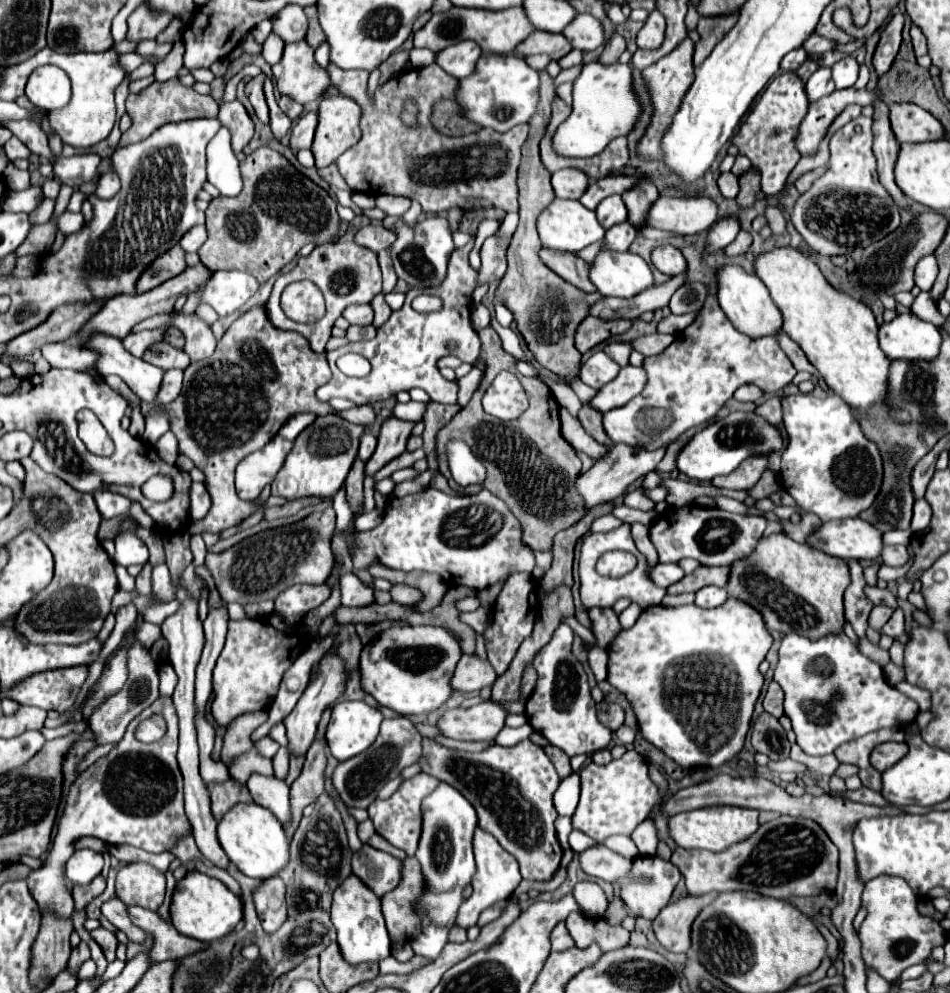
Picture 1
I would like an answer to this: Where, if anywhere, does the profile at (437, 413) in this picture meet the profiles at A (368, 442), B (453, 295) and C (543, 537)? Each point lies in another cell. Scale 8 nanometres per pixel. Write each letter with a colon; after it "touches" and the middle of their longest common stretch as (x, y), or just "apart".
A: apart
B: touches (442, 403)
C: touches (437, 435)

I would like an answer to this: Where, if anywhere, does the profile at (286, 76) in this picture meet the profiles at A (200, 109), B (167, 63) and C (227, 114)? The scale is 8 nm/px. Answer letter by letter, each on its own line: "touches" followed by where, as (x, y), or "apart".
A: apart
B: apart
C: apart

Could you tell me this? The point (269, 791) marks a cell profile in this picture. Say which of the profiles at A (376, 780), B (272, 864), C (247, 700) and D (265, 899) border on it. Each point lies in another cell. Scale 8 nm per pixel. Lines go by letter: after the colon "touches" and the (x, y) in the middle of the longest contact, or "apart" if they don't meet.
A: apart
B: touches (269, 810)
C: apart
D: apart

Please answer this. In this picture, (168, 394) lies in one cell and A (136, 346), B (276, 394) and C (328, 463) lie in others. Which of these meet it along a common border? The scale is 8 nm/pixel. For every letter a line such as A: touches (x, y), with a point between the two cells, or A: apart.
A: apart
B: touches (177, 395)
C: apart

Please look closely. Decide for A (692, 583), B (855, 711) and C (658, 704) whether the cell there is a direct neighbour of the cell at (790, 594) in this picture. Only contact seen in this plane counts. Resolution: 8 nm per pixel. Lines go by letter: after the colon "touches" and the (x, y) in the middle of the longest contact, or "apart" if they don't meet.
A: touches (728, 576)
B: touches (810, 638)
C: touches (756, 609)

